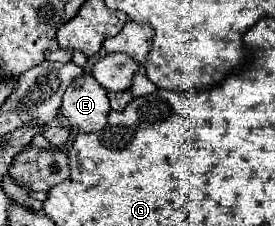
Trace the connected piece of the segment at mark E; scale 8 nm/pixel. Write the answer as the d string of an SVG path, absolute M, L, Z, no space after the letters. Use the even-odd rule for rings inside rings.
M83 74L65 90L59 112L79 132L97 132L107 124L111 112L107 90L91 74Z

